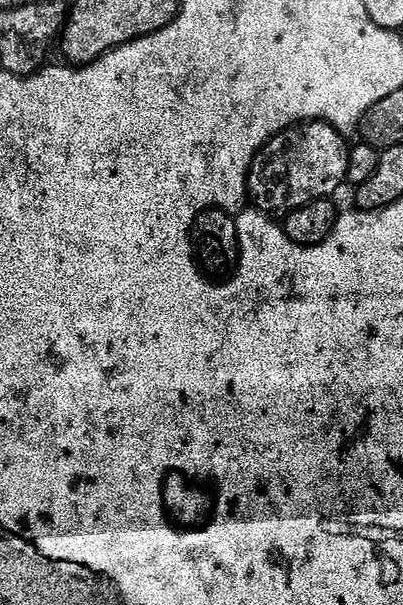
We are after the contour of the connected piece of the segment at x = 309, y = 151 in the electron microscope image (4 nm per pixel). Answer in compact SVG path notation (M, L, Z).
M303 122L300 126L292 126L273 139L257 154L256 160L249 169L249 198L252 205L270 216L284 216L295 208L303 208L303 204L311 204L320 198L332 199L333 193L340 186L346 185L347 160L351 149L346 135L335 129L330 122Z

